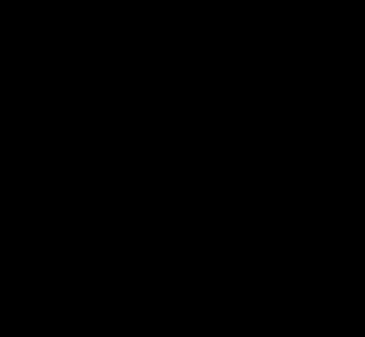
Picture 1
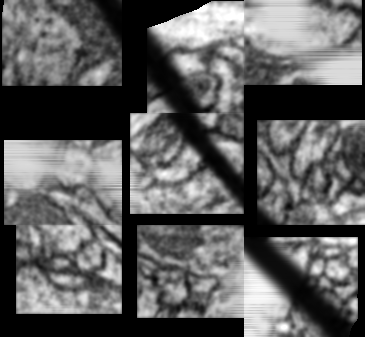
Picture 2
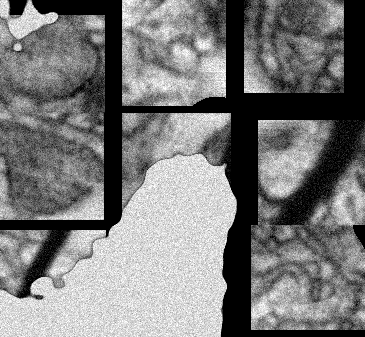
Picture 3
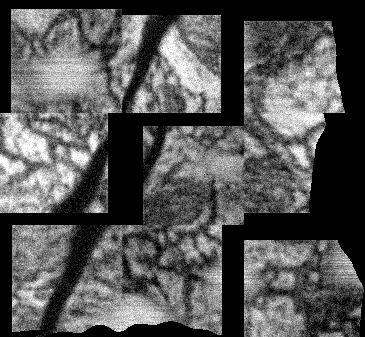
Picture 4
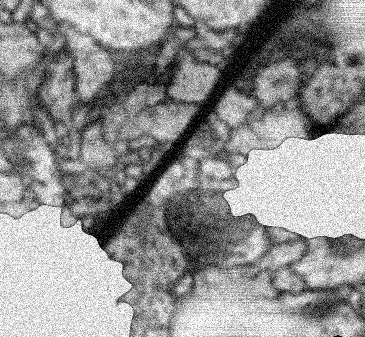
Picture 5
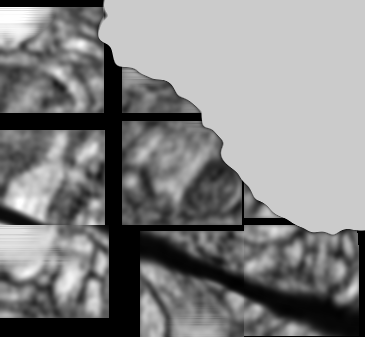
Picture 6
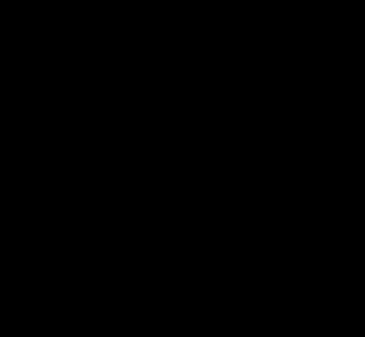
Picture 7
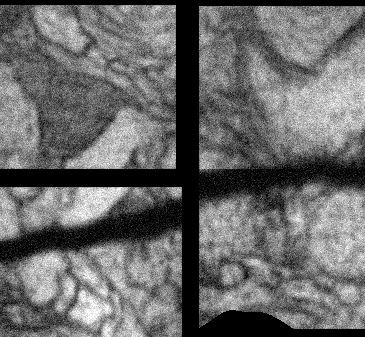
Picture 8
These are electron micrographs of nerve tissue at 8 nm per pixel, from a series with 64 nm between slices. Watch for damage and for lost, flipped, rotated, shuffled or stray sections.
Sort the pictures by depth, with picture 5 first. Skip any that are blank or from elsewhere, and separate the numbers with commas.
5, 4, 2, 8, 3, 6

